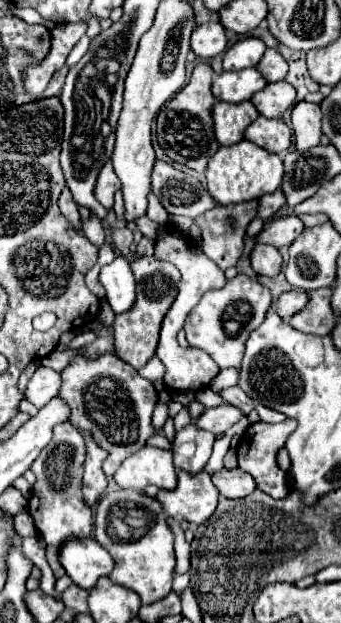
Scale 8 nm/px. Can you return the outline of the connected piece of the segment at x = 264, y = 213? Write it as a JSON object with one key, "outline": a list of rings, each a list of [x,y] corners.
{"outline":[[[280,188],[273,193],[266,194],[259,199],[258,216],[263,220],[267,220],[285,203],[285,195],[283,195]]]}

